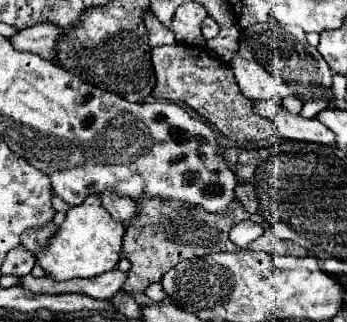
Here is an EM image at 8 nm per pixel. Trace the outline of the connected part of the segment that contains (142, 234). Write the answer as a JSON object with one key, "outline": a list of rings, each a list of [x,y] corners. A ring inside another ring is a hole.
{"outline":[[[159,198],[137,202],[137,206],[139,222],[135,222],[123,238],[123,254],[131,262],[123,286],[125,292],[145,292],[151,282],[161,282],[163,274],[185,258],[239,250],[239,246],[229,240],[229,230],[235,226],[233,216],[213,216],[195,206],[179,206],[179,202],[161,202]]]}

